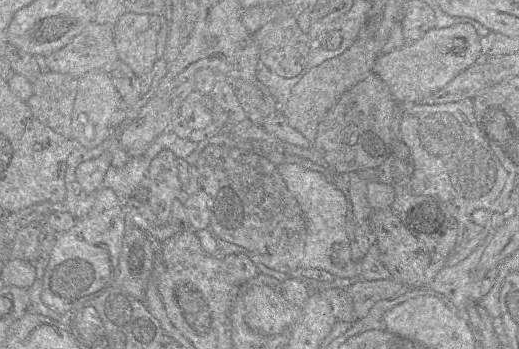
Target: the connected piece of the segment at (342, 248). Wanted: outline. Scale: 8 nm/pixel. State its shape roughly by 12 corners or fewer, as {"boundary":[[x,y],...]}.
{"boundary":[[277,167],[306,222],[300,269],[357,276],[347,198],[320,172]]}

